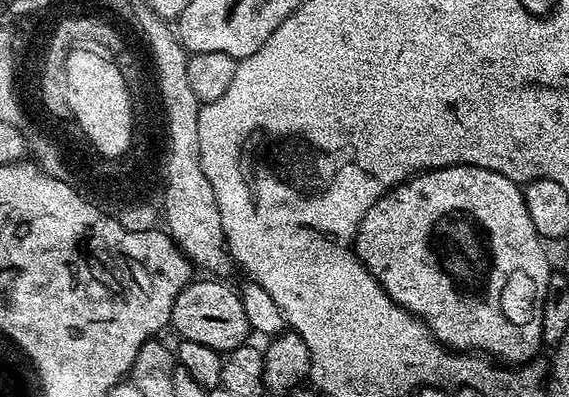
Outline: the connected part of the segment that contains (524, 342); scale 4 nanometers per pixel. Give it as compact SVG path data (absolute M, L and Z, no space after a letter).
M449 164L445 168L435 168L432 172L420 172L418 176L413 176L395 188L390 188L371 207L369 214L365 214L361 222L353 247L356 256L367 267L372 278L387 291L389 298L400 304L406 312L418 316L444 349L464 354L479 353L507 366L519 366L524 362L534 361L535 351L544 347L541 326L553 265L547 261L547 252L543 249L544 241L537 234L537 230L533 230L533 222L529 219L529 209L525 207L523 188L516 181L505 178L505 174L497 174L493 170L485 170L481 166L472 164Z

